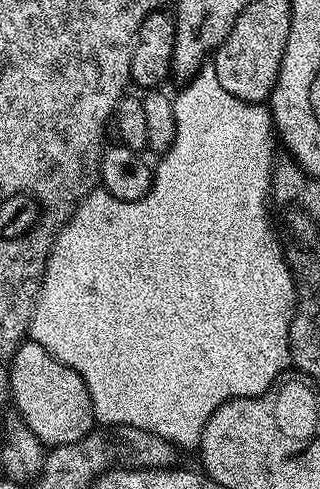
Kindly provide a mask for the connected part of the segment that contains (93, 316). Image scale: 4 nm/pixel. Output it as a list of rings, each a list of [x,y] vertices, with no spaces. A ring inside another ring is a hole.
[[[205,63],[185,85],[188,86],[180,94],[175,94],[172,102],[176,138],[157,160],[160,162],[155,162],[156,174],[148,194],[137,201],[119,201],[104,188],[97,187],[88,197],[82,198],[72,212],[72,218],[58,230],[52,243],[52,254],[46,263],[44,281],[36,296],[36,311],[32,315],[30,326],[31,340],[46,347],[54,359],[70,367],[87,383],[92,400],[92,416],[101,426],[142,427],[142,431],[150,431],[166,439],[180,451],[195,450],[199,446],[200,436],[210,415],[214,415],[222,403],[231,397],[257,397],[276,384],[281,374],[287,370],[284,368],[289,368],[290,365],[288,332],[292,313],[296,309],[296,280],[292,277],[285,246],[280,246],[277,226],[270,216],[274,168],[272,110],[267,104],[243,101],[230,95],[226,87],[218,83],[216,66],[212,63]]]

